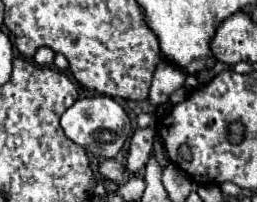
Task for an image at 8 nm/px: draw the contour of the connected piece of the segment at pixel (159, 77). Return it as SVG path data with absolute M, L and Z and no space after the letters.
M162 60L154 72L154 80L152 80L152 86L150 86L150 96L148 96L148 102L152 106L160 106L160 104L166 104L170 94L176 92L178 88L182 88L186 80L186 74L176 68L174 64Z

